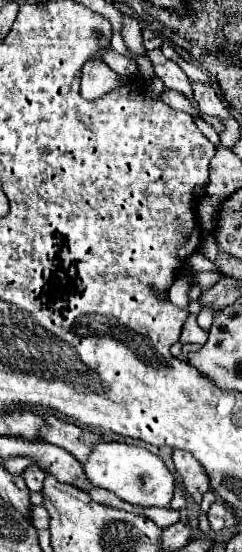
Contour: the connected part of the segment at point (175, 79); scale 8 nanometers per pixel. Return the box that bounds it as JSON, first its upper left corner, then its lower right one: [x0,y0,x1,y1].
[148,49,193,101]

